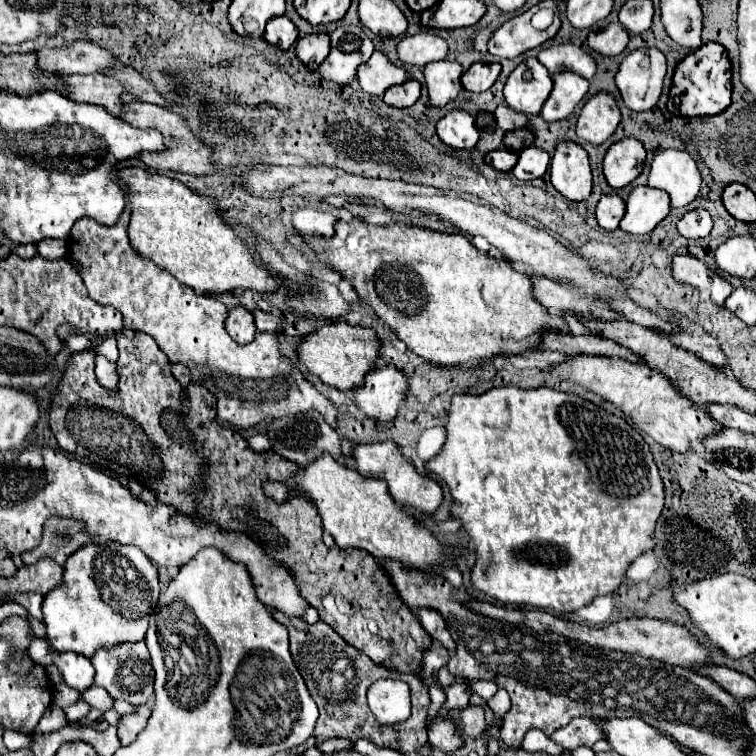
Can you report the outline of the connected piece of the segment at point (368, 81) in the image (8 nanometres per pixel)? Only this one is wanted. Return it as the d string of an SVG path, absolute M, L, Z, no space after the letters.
M374 52L370 60L358 68L358 82L362 90L374 96L382 96L388 88L406 82L406 78L406 70L394 66L382 52Z

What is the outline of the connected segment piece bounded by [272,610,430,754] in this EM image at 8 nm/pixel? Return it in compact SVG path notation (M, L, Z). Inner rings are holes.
M274 610L272 616L276 622L280 622L282 626L288 628L292 658L294 658L312 698L316 700L316 704L320 708L320 718L314 728L314 738L318 744L326 742L330 738L348 738L348 740L366 738L380 748L384 746L384 748L392 748L392 750L404 752L404 754L416 752L420 746L426 744L426 716L428 716L430 696L428 696L428 688L424 688L424 684L418 676L400 674L400 672L374 664L364 652L352 648L340 634L336 634L324 622L306 624L302 618L288 618L280 610ZM380 678L396 678L396 680L404 680L410 684L412 716L406 722L382 726L370 712L370 708L366 704L366 692L368 692L370 684L374 684Z

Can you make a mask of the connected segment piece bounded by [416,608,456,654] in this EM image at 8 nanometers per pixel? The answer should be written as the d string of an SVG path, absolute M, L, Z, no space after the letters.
M418 608L416 616L418 616L422 628L424 628L434 640L438 640L444 648L448 648L450 654L454 654L456 646L454 646L452 636L450 636L448 630L446 630L446 624L444 624L442 616L440 616L436 610L430 610L430 608Z

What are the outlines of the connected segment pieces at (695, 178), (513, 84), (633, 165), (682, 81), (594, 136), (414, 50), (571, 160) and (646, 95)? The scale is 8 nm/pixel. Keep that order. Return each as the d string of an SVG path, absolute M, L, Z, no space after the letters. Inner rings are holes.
M664 150L652 160L646 186L660 188L670 196L672 208L690 204L700 192L700 172L692 156L682 150Z
M528 58L508 76L504 86L504 100L506 104L522 114L536 116L542 104L548 100L552 90L552 78L536 58ZM524 72L532 72L532 80L524 80Z
M624 138L612 144L604 158L604 176L612 188L624 188L636 180L644 168L646 150L636 138Z
M708 42L702 44L698 50L690 52L674 72L668 110L676 116L714 116L724 112L730 106L730 60L726 50L720 44ZM672 98L678 98L678 104L674 104Z
M600 92L582 106L576 124L576 134L578 138L598 146L614 134L618 124L620 110L616 106L616 100L610 94Z
M430 32L404 36L398 44L398 60L410 66L424 68L428 62L444 60L446 54L448 54L448 44L444 42L444 38L434 36Z
M560 142L550 164L552 186L568 200L588 200L592 192L592 174L588 154L574 142Z
M642 48L630 52L616 74L616 86L624 106L632 112L644 112L656 106L662 80L666 74L666 58L658 48Z

